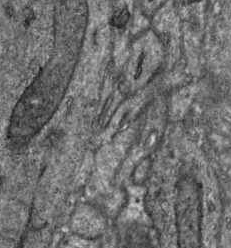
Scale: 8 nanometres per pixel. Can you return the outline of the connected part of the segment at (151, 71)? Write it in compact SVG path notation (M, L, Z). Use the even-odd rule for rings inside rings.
M152 28L148 29L141 35L132 38L130 58L122 72L122 76L128 83L129 95L132 95L142 89L152 79L152 77L159 72L159 69L164 63L164 58L164 45Z

